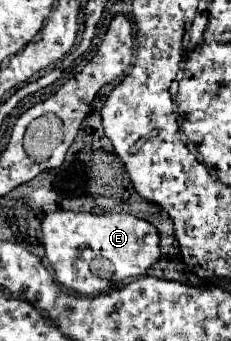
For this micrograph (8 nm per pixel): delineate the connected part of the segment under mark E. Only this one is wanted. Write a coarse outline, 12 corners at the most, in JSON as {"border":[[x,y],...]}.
{"border":[[52,211],[56,279],[106,293],[160,259],[158,229],[128,213]]}

